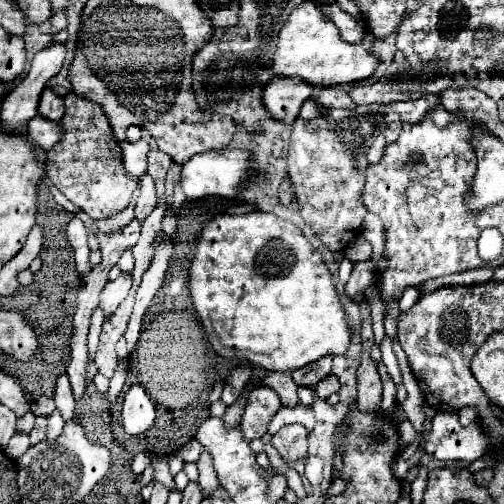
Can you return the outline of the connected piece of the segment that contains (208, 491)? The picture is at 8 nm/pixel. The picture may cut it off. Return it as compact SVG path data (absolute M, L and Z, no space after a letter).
M205 453L199 463L199 485L201 485L201 491L203 491L203 499L205 497L211 497L215 489L219 489L219 481L217 481L217 475L215 475L215 469L213 469L213 463L211 463L211 455Z

